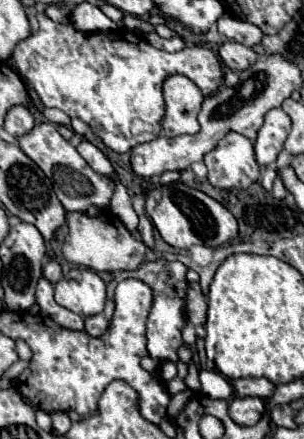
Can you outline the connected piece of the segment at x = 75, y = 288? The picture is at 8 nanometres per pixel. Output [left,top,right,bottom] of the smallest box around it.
[55,269,105,317]

